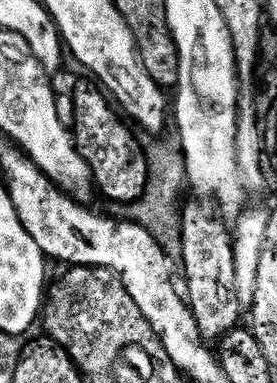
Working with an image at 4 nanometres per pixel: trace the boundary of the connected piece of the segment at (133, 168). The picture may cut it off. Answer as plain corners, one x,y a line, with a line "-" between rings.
88,80
73,85
71,136
74,146
85,160
92,184
97,184
103,196
118,203
133,201
143,191
147,179
145,150
142,142
137,142
132,131
121,122
122,114
111,104
106,90
96,80

